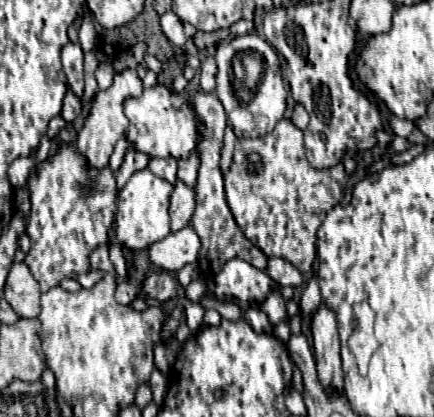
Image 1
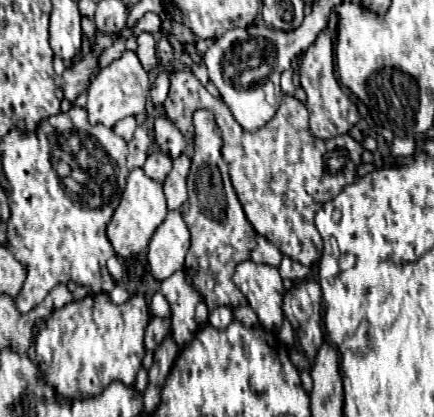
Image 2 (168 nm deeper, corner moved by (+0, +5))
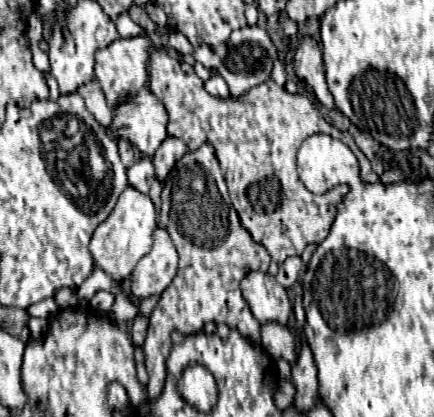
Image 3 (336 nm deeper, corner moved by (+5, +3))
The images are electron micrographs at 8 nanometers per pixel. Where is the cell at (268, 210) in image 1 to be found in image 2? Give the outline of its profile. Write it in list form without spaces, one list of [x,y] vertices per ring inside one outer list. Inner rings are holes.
[[[167,39],[167,43],[157,43],[157,49],[159,49],[159,59],[161,59],[161,65],[167,67],[171,71],[171,89],[169,89],[169,97],[165,101],[165,111],[167,111],[167,117],[185,133],[187,141],[191,143],[191,137],[193,137],[193,113],[197,109],[209,109],[213,111],[215,119],[217,119],[217,125],[221,129],[221,135],[223,135],[223,159],[225,163],[229,165],[229,175],[231,175],[231,183],[233,183],[233,189],[243,205],[243,211],[249,219],[249,223],[253,225],[253,229],[267,237],[283,255],[299,261],[301,265],[307,265],[311,267],[315,261],[319,261],[321,257],[321,247],[323,247],[323,241],[321,241],[321,235],[319,231],[315,229],[313,225],[313,217],[317,213],[317,209],[321,207],[321,203],[325,205],[329,199],[333,199],[333,195],[337,195],[345,185],[349,185],[353,179],[351,175],[355,173],[357,165],[361,163],[361,151],[363,147],[351,139],[349,135],[339,135],[339,137],[333,137],[329,141],[319,141],[315,137],[309,135],[309,113],[305,109],[305,105],[301,101],[297,101],[295,97],[287,97],[283,95],[281,99],[281,105],[275,113],[275,117],[265,125],[261,127],[259,131],[255,133],[247,133],[241,129],[241,125],[233,119],[231,111],[227,109],[227,105],[213,97],[199,81],[197,77],[191,73],[191,71],[173,71],[171,67],[171,59],[173,59],[173,53],[171,53],[171,43]],[[333,147],[341,147],[341,151],[345,151],[347,155],[347,163],[345,163],[345,173],[337,173],[337,175],[329,175],[323,167],[323,157],[325,157],[325,151],[333,151]]]

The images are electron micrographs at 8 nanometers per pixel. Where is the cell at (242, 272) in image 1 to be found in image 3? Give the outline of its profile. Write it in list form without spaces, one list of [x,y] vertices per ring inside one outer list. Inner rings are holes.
[[[252,271],[242,279],[240,289],[252,315],[260,325],[270,321],[276,321],[280,325],[288,323],[292,303],[288,299],[286,289],[278,285],[278,281],[272,275]]]

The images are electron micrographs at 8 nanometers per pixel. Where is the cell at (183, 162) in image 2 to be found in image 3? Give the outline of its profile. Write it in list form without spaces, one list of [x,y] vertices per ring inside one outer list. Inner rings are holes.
[[[166,137],[160,145],[160,149],[154,153],[152,163],[156,169],[156,175],[160,181],[164,181],[164,177],[170,173],[170,169],[174,167],[174,163],[188,151],[188,147],[184,145],[184,141],[180,141],[178,137]]]

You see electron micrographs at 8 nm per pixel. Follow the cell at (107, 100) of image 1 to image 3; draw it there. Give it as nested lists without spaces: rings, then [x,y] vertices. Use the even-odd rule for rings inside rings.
[[[146,31],[136,37],[120,37],[112,41],[108,47],[96,51],[96,67],[94,67],[94,77],[100,81],[102,91],[106,95],[108,107],[116,107],[122,103],[128,95],[138,93],[146,81],[148,81],[148,49],[150,49],[150,37]]]

